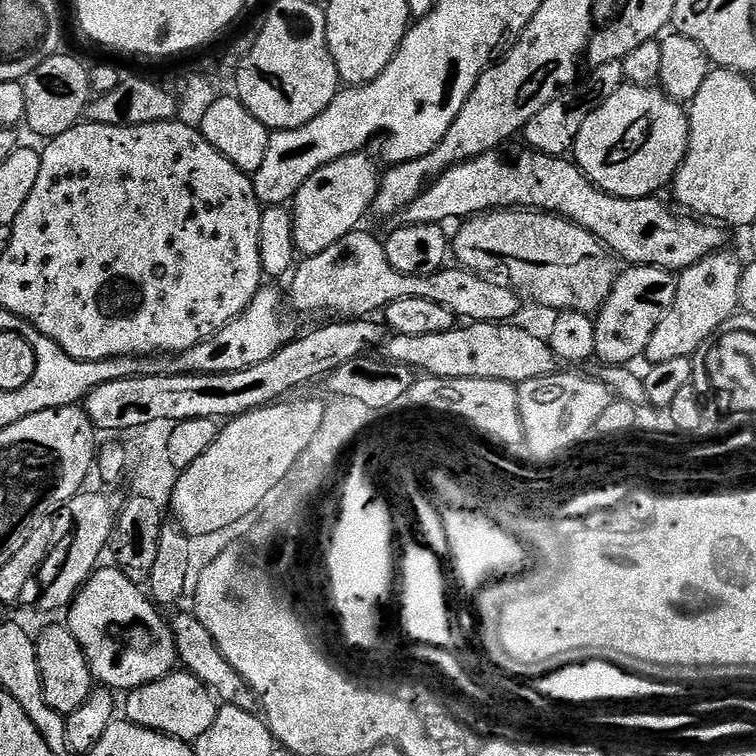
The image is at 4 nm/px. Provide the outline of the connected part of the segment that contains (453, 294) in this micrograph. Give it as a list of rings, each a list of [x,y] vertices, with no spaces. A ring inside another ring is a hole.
[[[364,231],[346,234],[346,238],[322,250],[322,254],[301,259],[295,265],[290,276],[292,285],[288,292],[286,288],[286,300],[293,313],[313,312],[324,316],[320,318],[358,320],[383,313],[394,302],[402,302],[402,298],[426,298],[429,302],[438,302],[438,306],[446,306],[446,310],[464,322],[500,324],[517,319],[522,300],[507,283],[495,284],[492,281],[495,279],[459,266],[445,266],[429,276],[402,274],[390,266],[384,240]]]

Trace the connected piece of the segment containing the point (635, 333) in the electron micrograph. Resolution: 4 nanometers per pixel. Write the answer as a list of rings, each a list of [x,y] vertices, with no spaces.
[[[633,265],[621,271],[614,290],[594,316],[595,359],[605,365],[631,365],[647,353],[650,338],[677,296],[677,277],[664,268]]]

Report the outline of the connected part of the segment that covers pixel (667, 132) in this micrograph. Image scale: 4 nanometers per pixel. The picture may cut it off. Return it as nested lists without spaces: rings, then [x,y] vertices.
[[[626,82],[617,92],[610,94],[610,98],[606,98],[590,118],[586,118],[582,130],[578,130],[574,163],[603,192],[618,198],[643,200],[659,193],[656,192],[659,188],[667,189],[671,185],[687,153],[688,112],[659,87]]]

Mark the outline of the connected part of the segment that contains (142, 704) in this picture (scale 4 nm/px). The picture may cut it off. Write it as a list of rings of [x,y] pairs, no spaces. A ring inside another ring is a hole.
[[[174,670],[158,682],[150,682],[141,688],[133,688],[124,700],[124,712],[129,724],[161,732],[163,736],[173,736],[175,740],[194,742],[210,726],[218,711],[218,700],[207,684],[187,670]]]

